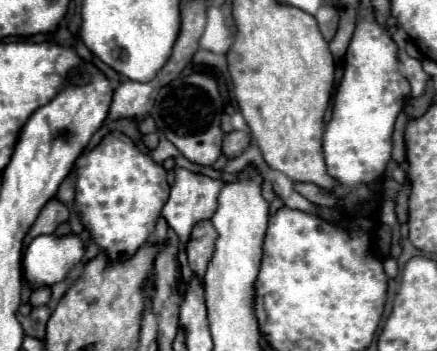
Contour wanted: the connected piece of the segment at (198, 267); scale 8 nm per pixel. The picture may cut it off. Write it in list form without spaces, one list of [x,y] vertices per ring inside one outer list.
[[[200,221],[194,225],[186,253],[188,253],[188,263],[192,271],[202,279],[206,273],[206,265],[212,257],[214,251],[214,241],[216,241],[216,229],[212,227],[210,221]]]

